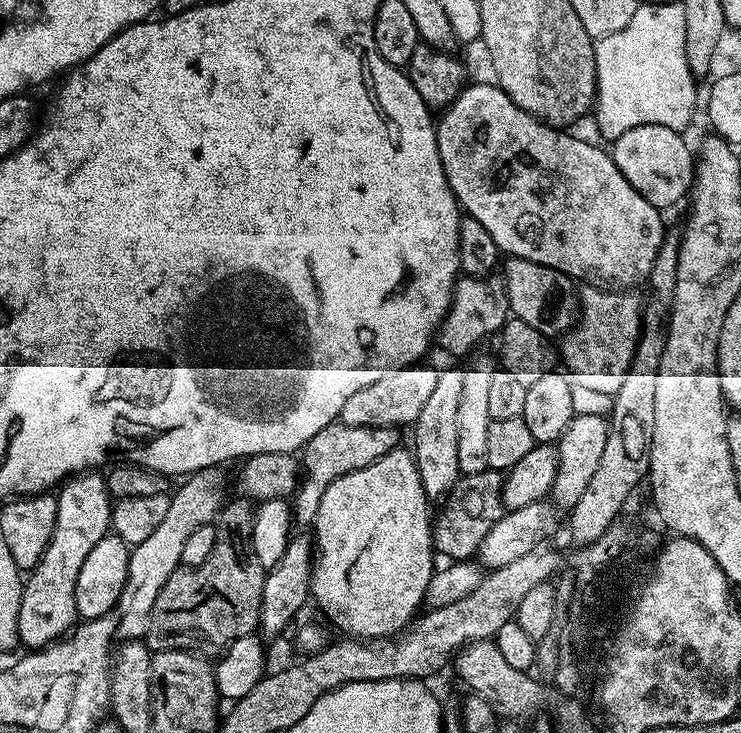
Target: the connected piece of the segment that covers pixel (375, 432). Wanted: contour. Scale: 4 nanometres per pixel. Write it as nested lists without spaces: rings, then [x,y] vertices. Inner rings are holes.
[[[339,422],[327,424],[304,443],[304,476],[316,490],[322,490],[328,481],[337,480],[342,474],[358,470],[361,466],[370,466],[370,462],[393,451],[399,445],[396,443],[400,434],[395,428],[359,428]]]

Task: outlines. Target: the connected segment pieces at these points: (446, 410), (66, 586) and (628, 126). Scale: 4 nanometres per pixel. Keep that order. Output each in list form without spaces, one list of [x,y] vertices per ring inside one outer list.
[[[448,368],[445,372],[441,371],[436,377],[434,394],[430,394],[426,406],[422,406],[420,416],[414,425],[414,431],[416,431],[416,448],[414,447],[416,469],[420,475],[422,490],[432,502],[447,496],[448,491],[455,486],[462,475],[457,461],[456,410],[463,394],[465,381],[466,376],[463,376],[456,368]]]
[[[89,470],[68,477],[59,485],[55,498],[56,517],[48,544],[45,545],[40,560],[27,573],[23,581],[21,600],[15,605],[16,635],[19,643],[24,643],[28,650],[39,650],[45,644],[51,644],[77,623],[72,594],[76,585],[76,574],[86,554],[110,532],[110,497],[99,471]]]
[[[641,3],[638,10],[634,10],[634,18],[630,18],[626,30],[618,30],[618,34],[610,34],[609,36],[599,37],[594,44],[594,55],[596,58],[596,98],[594,101],[594,116],[596,112],[596,128],[605,136],[608,142],[618,139],[622,134],[626,134],[626,130],[634,130],[634,126],[646,126],[653,124],[654,126],[666,126],[667,128],[675,128],[684,130],[684,127],[692,120],[692,115],[696,112],[696,84],[697,77],[692,75],[692,71],[686,66],[685,56],[685,28],[686,14],[684,13],[683,3],[676,4],[647,4]]]

